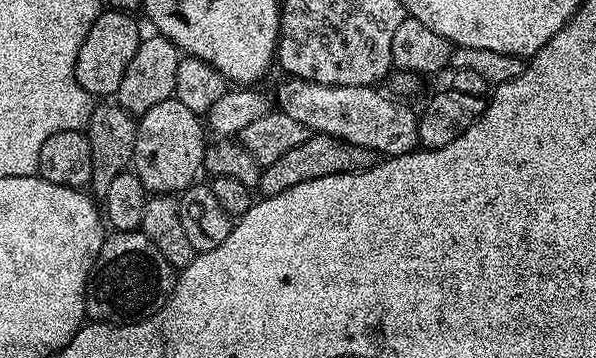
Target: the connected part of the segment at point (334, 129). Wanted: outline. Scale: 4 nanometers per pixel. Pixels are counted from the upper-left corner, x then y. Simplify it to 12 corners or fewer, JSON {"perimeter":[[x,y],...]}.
{"perimeter":[[292,79],[274,97],[309,132],[380,157],[417,150],[391,94]]}

